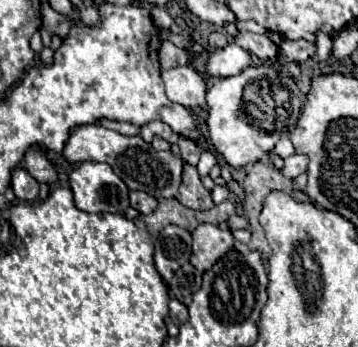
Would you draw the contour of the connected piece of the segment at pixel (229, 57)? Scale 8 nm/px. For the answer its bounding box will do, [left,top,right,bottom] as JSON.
[206,44,252,78]

